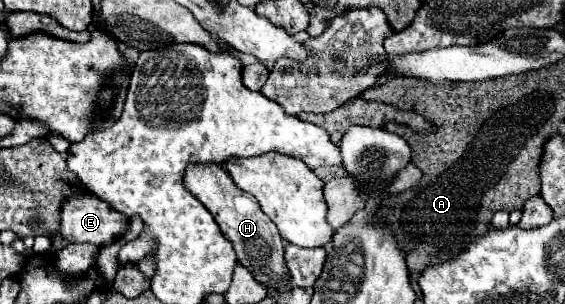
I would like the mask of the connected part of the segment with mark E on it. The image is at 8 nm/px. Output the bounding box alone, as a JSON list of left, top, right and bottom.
[56,193,130,247]

